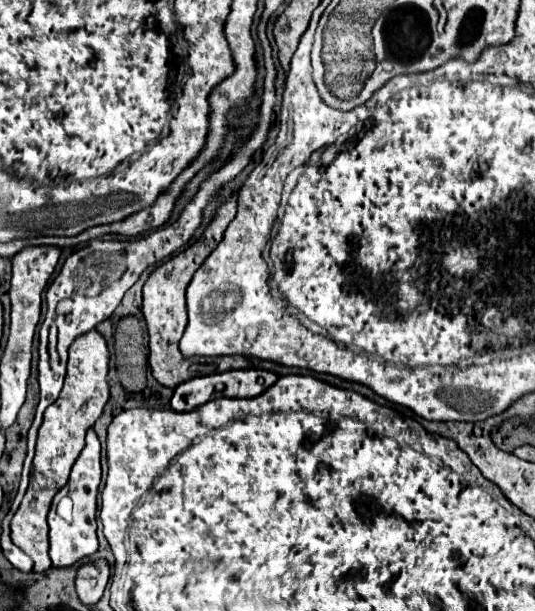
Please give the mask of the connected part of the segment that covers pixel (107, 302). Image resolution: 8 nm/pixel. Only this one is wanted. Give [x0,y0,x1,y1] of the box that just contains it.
[28,157,240,453]

